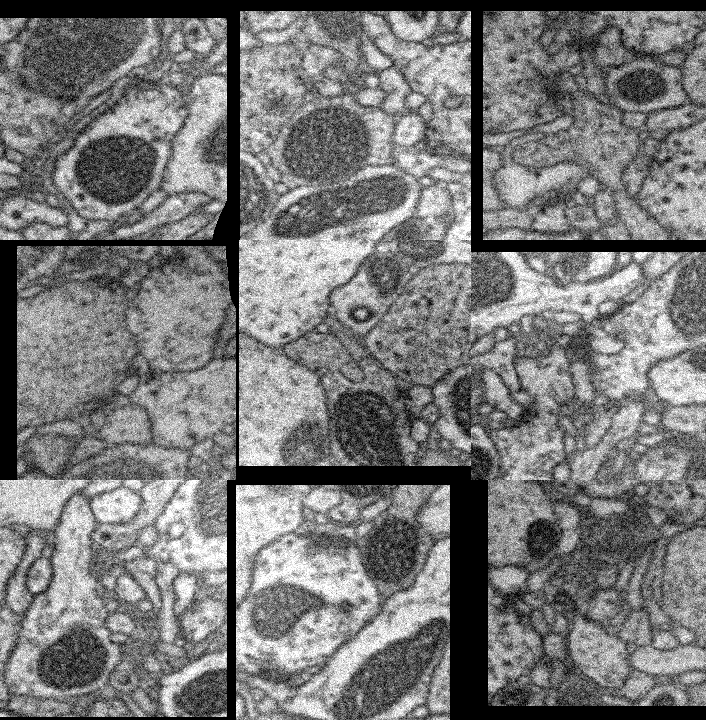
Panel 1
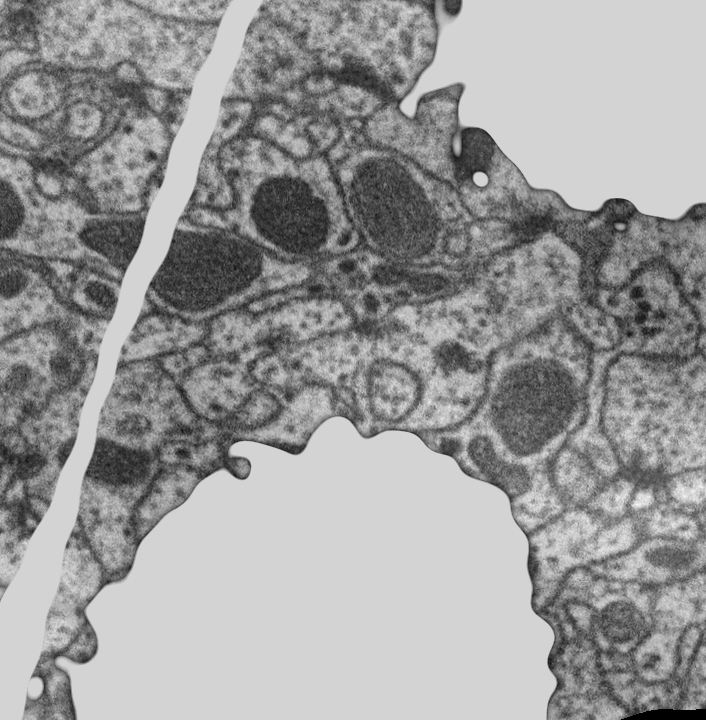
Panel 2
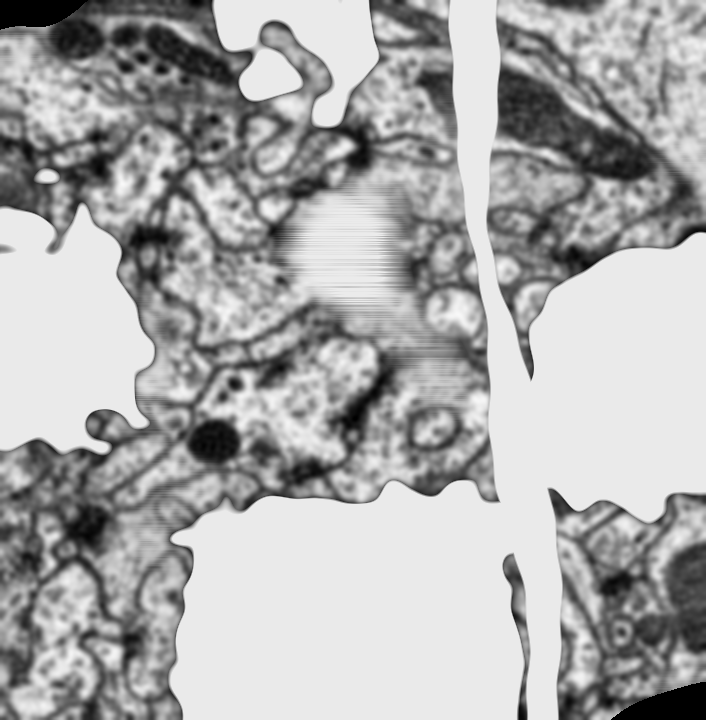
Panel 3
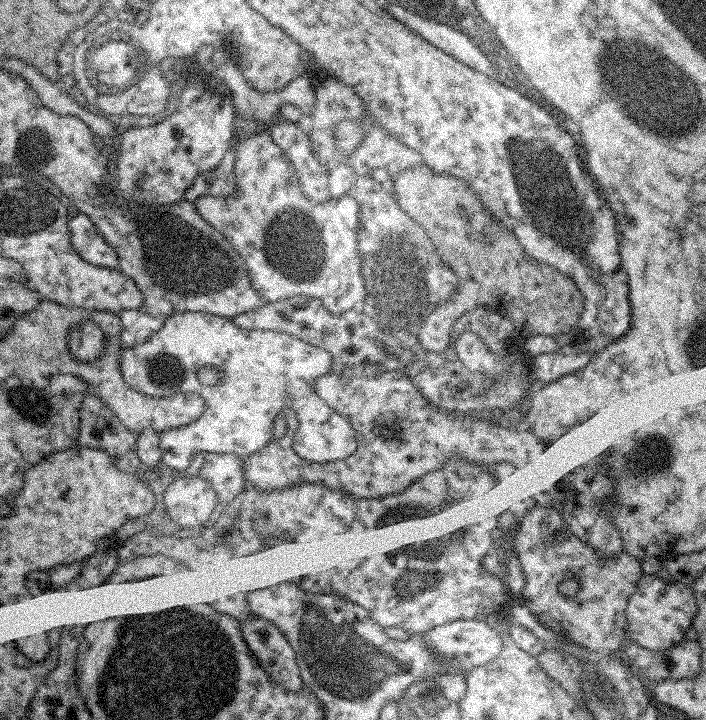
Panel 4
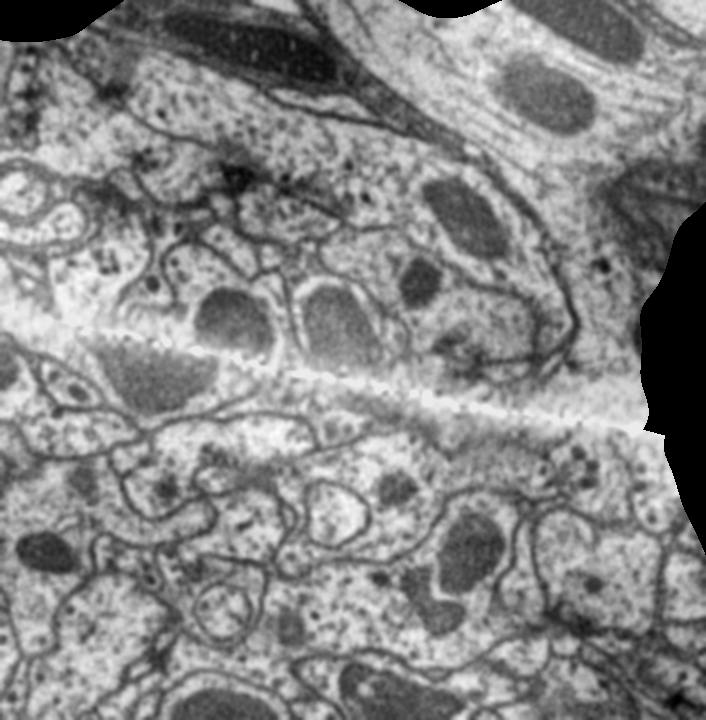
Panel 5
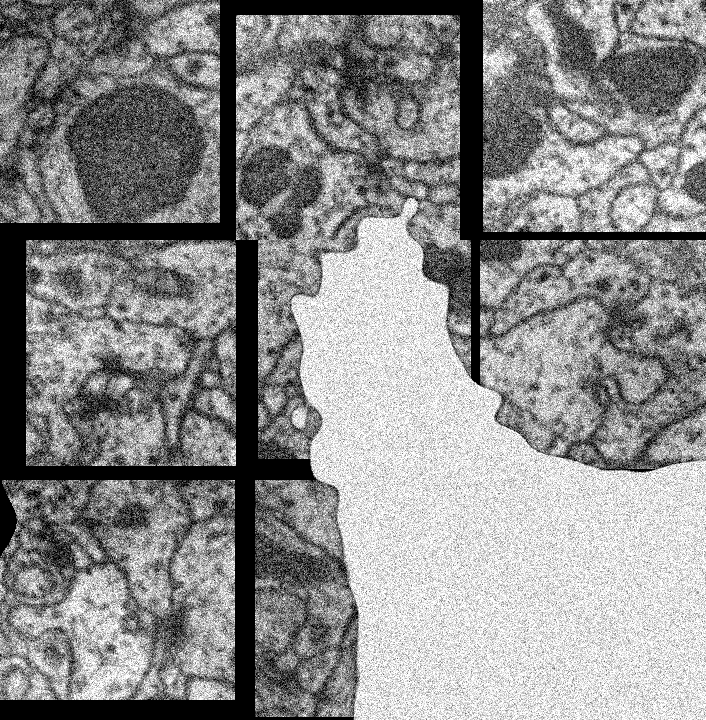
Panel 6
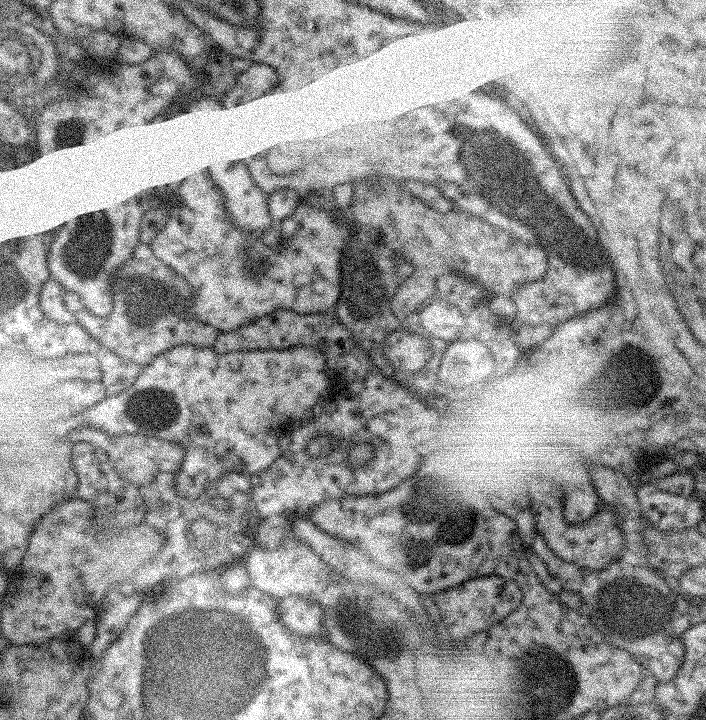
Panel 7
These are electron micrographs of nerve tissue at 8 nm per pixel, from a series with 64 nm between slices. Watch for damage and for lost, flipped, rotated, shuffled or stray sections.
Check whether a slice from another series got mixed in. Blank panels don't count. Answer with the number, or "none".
1

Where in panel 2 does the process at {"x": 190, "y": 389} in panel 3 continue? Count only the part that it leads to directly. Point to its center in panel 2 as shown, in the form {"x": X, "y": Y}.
{"x": 190, "y": 272}

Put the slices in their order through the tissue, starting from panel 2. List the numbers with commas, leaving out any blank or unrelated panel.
2, 5, 4, 6, 7, 3

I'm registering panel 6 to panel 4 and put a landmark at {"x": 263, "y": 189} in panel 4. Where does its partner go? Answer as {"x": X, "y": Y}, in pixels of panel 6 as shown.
{"x": 219, "y": 451}

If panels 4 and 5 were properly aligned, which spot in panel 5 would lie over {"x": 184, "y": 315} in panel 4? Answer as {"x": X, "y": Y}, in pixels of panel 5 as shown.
{"x": 170, "y": 427}

